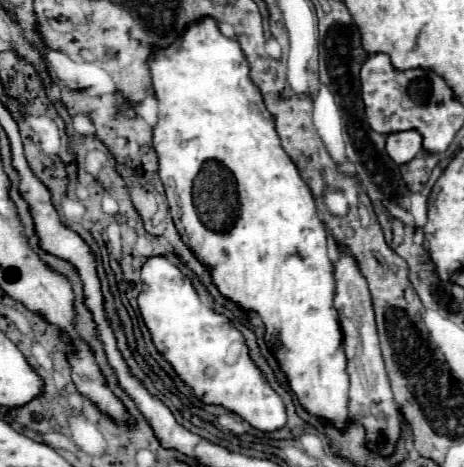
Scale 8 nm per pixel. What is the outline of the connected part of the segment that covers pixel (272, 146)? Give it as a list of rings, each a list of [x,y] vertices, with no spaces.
[[[199,18],[199,22],[191,22],[191,26],[187,26],[187,30],[183,30],[183,34],[179,38],[175,38],[175,42],[171,42],[167,48],[155,46],[153,54],[151,54],[149,68],[151,68],[151,78],[153,78],[153,90],[159,100],[159,120],[153,128],[153,148],[159,156],[159,178],[165,186],[165,192],[167,192],[171,216],[173,216],[173,222],[175,222],[183,242],[191,248],[191,252],[199,258],[199,262],[203,262],[203,266],[209,268],[213,282],[223,296],[241,304],[245,310],[255,310],[261,316],[261,320],[265,324],[265,340],[271,344],[271,350],[275,352],[283,372],[289,378],[289,386],[295,392],[297,400],[303,404],[303,408],[307,412],[327,418],[331,424],[343,428],[345,422],[349,420],[349,412],[347,412],[349,378],[345,372],[347,360],[345,360],[345,352],[343,352],[343,344],[341,344],[343,336],[341,336],[341,328],[339,328],[337,310],[333,306],[335,280],[333,280],[333,262],[329,260],[329,252],[327,252],[325,226],[317,218],[317,208],[315,208],[315,200],[313,200],[309,186],[303,182],[299,168],[295,166],[295,162],[291,162],[291,156],[283,150],[283,146],[279,142],[279,134],[275,134],[271,114],[267,114],[263,96],[259,94],[259,88],[251,82],[249,62],[239,46],[239,42],[235,42],[235,38],[223,36],[213,18]]]

